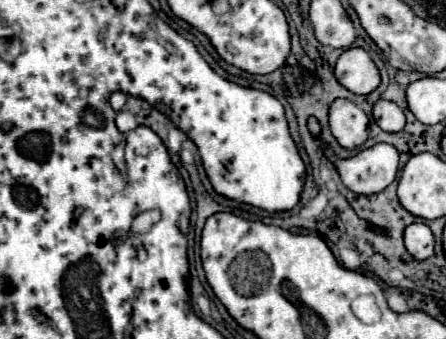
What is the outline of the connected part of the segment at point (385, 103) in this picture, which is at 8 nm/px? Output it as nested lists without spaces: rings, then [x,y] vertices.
[[[378,100],[374,104],[374,120],[384,132],[400,132],[406,124],[406,116],[402,108],[390,100]]]

